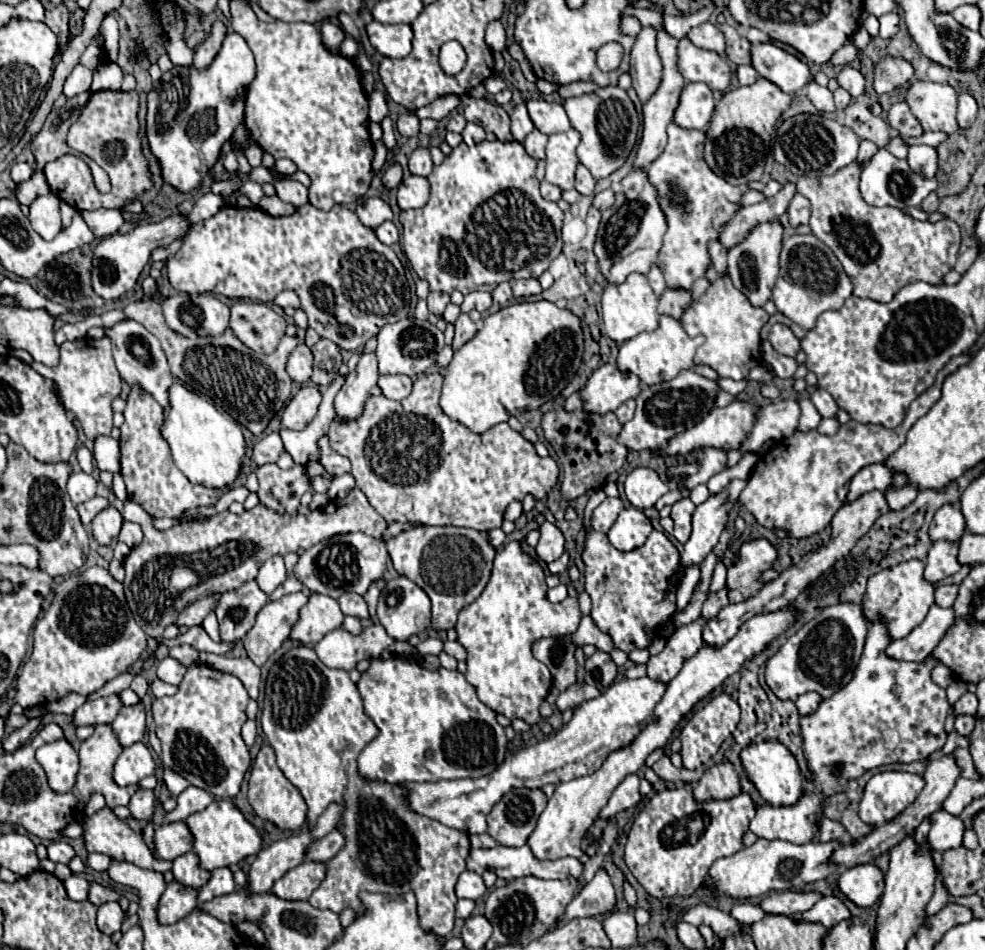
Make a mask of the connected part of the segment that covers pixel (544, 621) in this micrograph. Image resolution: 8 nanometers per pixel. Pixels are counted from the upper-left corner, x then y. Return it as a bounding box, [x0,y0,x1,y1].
[456,541,582,725]

